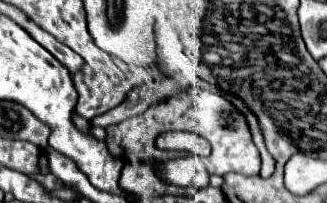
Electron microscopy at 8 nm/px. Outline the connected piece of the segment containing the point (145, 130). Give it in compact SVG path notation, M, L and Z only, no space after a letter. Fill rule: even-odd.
M190 87L188 91L184 91L180 95L174 95L158 105L148 107L142 115L136 115L136 117L132 117L132 115L134 115L132 105L128 101L124 101L118 107L106 111L104 115L98 115L92 119L92 125L98 125L98 127L110 125L106 129L108 131L106 145L108 145L110 153L118 159L122 159L122 155L126 155L126 153L134 153L142 161L160 161L160 151L154 145L154 141L160 133L180 131L178 127L196 127L196 129L186 129L186 131L192 131L192 133L208 139L208 143L212 145L212 153L208 157L202 157L202 163L206 165L208 173L224 175L224 173L234 171L234 173L242 173L242 175L258 175L260 173L260 177L270 177L274 171L274 159L264 147L264 139L258 129L256 117L246 117L246 121L244 121L244 117L222 95L212 93L208 89ZM250 133L252 133L252 137L250 137ZM260 155L262 155L262 171L260 171Z

